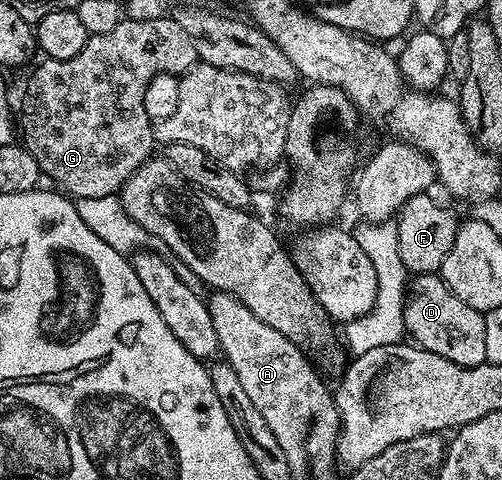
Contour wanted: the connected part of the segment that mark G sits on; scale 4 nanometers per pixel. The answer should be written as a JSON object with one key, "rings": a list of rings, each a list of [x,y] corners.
{"rings":[[[165,16],[158,20],[130,20],[125,17],[117,26],[110,28],[110,32],[102,32],[89,37],[86,48],[78,52],[78,56],[70,56],[70,60],[54,60],[53,58],[44,58],[35,63],[36,71],[28,78],[28,87],[24,90],[24,103],[18,106],[24,115],[19,115],[18,126],[22,131],[22,145],[24,149],[31,150],[32,155],[38,160],[40,173],[45,179],[53,178],[55,185],[63,193],[71,196],[73,199],[78,198],[97,198],[98,196],[110,196],[111,194],[119,195],[124,189],[126,180],[134,176],[137,169],[143,166],[145,162],[153,157],[154,139],[152,136],[151,118],[146,116],[146,84],[154,80],[154,76],[159,74],[174,74],[182,76],[186,71],[192,69],[198,62],[198,48],[194,48],[194,40],[190,40],[190,35],[178,24],[175,17]]]}

